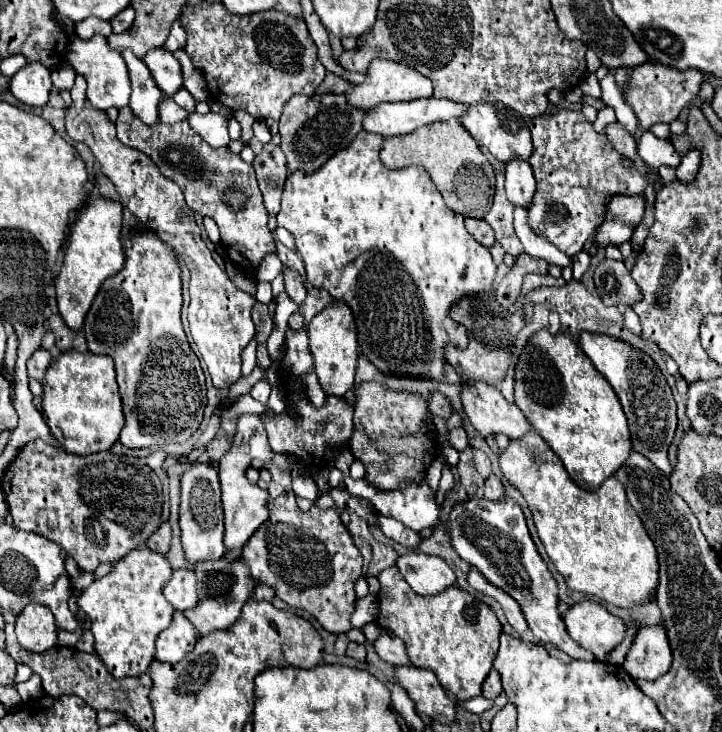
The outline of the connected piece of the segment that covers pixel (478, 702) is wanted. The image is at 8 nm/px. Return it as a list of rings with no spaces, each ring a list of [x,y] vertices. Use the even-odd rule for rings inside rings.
[[[482,695],[480,697],[476,697],[476,699],[470,699],[470,701],[464,701],[464,705],[460,705],[460,707],[464,707],[464,709],[468,709],[470,713],[474,711],[474,713],[484,713],[486,709],[490,709],[494,703],[492,701],[488,701],[488,699],[484,699]]]

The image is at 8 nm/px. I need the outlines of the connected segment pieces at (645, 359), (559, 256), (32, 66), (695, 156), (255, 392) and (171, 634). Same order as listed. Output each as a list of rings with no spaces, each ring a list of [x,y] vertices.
[[[584,331],[580,333],[578,345],[616,391],[622,403],[622,409],[628,417],[634,451],[650,459],[662,473],[670,473],[672,467],[668,463],[668,447],[676,431],[676,403],[664,373],[658,369],[658,365],[652,361],[650,355],[628,345],[626,341],[618,337]]]
[[[514,207],[514,229],[528,255],[540,257],[540,259],[544,259],[552,265],[560,265],[560,267],[566,267],[572,263],[572,259],[566,257],[562,251],[558,251],[552,243],[548,243],[548,239],[544,239],[544,235],[538,235],[536,231],[530,229],[528,211],[522,207]]]
[[[26,63],[12,79],[10,93],[24,105],[42,107],[48,101],[52,89],[50,69],[40,63]]]
[[[690,151],[688,155],[682,157],[678,169],[676,169],[676,177],[684,183],[690,183],[694,177],[696,177],[696,171],[698,171],[698,163],[700,163],[700,153],[698,151]]]
[[[258,381],[250,390],[250,395],[257,401],[265,404],[268,401],[272,386],[267,381]]]
[[[182,611],[174,613],[174,621],[168,629],[164,629],[155,642],[155,660],[178,663],[196,644],[196,631],[192,623],[184,617]]]

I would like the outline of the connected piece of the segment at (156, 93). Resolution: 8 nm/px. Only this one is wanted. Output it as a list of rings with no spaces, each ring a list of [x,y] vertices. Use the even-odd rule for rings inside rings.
[[[122,51],[122,57],[128,65],[128,73],[132,75],[132,97],[130,97],[130,107],[132,111],[146,123],[146,125],[156,125],[160,121],[160,103],[164,101],[164,91],[156,87],[148,67],[144,65],[142,59],[138,59],[132,51]]]

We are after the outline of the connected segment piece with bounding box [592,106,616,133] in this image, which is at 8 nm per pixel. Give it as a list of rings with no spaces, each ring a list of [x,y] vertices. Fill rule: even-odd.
[[[606,106],[598,112],[597,118],[592,124],[594,130],[598,133],[603,133],[605,127],[616,121],[616,114],[612,107]]]

